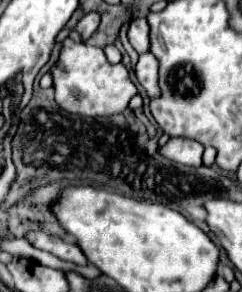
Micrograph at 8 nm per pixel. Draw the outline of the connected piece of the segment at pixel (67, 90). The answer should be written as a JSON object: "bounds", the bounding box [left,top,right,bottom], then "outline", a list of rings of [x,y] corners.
{"bounds":[52,37,138,117],"outline":[[[70,37],[62,45],[60,61],[52,67],[52,77],[56,89],[56,103],[68,113],[80,113],[86,117],[122,113],[128,107],[130,99],[138,93],[134,83],[130,81],[128,69],[122,63],[112,65],[102,49],[76,43]]]}

